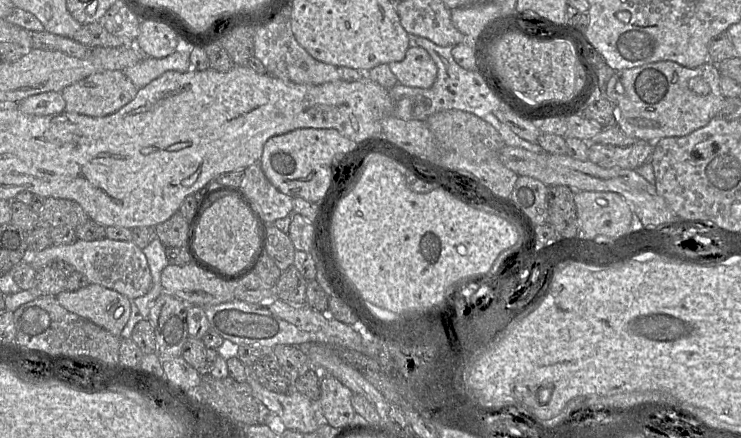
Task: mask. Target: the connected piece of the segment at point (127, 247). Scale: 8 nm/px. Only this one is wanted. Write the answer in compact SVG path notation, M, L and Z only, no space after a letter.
M107 237L94 241L76 239L71 244L55 245L41 251L26 251L23 263L38 269L56 261L71 264L77 272L82 273L89 284L99 284L117 291L130 300L146 294L152 284L151 272L143 251L133 241L113 240Z

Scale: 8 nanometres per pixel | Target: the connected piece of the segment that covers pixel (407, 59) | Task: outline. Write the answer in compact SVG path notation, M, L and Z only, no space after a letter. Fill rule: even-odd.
M410 46L402 61L388 64L398 83L417 88L430 88L436 80L437 66L428 52Z

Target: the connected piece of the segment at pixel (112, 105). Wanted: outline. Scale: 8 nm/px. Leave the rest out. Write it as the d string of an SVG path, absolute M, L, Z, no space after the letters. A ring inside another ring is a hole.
M122 70L94 73L61 91L65 112L91 117L113 114L131 102L138 88Z

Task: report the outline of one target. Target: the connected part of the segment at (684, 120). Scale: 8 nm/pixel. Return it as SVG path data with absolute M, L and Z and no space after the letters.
M669 60L658 61L639 67L615 71L607 83L606 97L616 106L617 125L623 131L623 133L638 140L645 140L651 143L654 143L664 137L685 136L701 127L704 127L722 109L723 101L725 99L720 89L720 71L717 64L711 61L707 61L706 63L696 68L687 68L674 61Z

